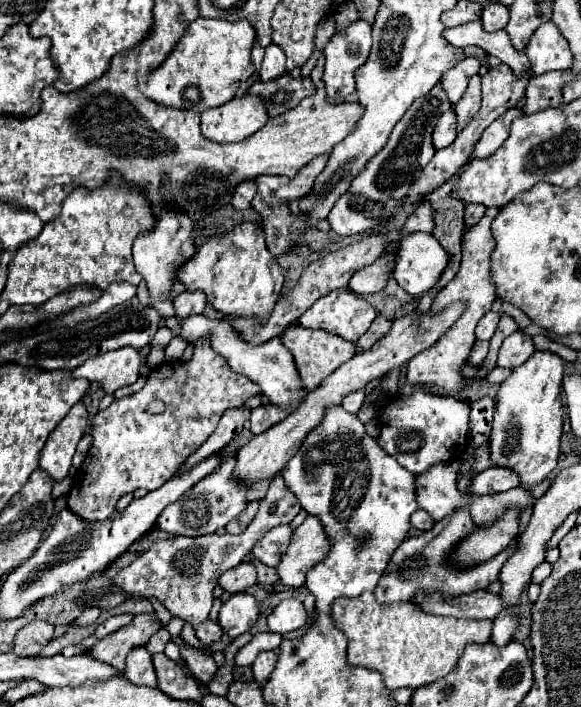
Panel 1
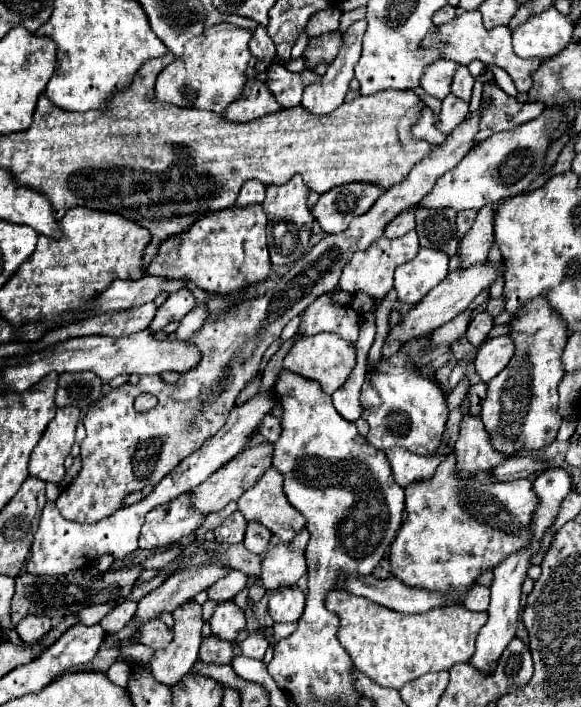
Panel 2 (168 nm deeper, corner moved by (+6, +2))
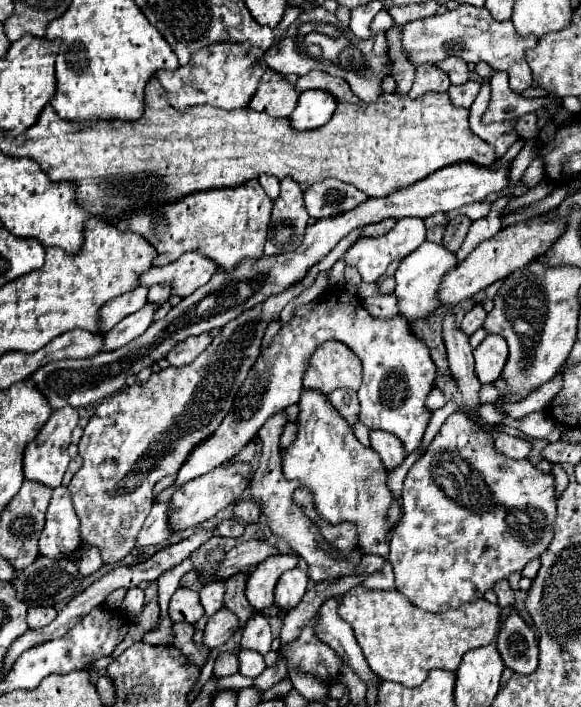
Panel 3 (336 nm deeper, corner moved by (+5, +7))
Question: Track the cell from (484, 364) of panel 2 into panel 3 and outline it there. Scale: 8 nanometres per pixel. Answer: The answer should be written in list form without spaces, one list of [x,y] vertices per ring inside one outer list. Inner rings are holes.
[[[488,335],[474,351],[476,359],[476,377],[480,383],[494,383],[500,377],[500,371],[508,359],[506,339],[500,335]]]

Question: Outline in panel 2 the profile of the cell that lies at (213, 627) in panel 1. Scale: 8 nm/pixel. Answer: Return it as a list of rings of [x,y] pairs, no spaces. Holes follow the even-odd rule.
[[[209,636],[201,642],[199,660],[205,664],[229,664],[233,660],[233,644]]]

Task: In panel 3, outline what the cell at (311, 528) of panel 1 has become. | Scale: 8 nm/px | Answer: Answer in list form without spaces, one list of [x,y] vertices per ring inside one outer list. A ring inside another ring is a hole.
[[[270,555],[252,573],[246,585],[246,597],[256,611],[262,611],[274,603],[274,587],[284,571],[298,567],[298,555]]]

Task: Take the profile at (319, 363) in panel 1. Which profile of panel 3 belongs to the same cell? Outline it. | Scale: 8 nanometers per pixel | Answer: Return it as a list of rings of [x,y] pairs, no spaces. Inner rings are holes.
[[[326,341],[312,353],[304,373],[304,387],[332,393],[338,387],[358,389],[362,383],[362,363],[358,357],[338,341]]]

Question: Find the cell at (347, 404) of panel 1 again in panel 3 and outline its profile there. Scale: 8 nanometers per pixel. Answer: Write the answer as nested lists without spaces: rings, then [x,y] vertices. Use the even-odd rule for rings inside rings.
[[[336,389],[328,395],[332,407],[350,423],[350,427],[356,423],[358,419],[358,397],[356,397],[356,391],[350,391],[350,389]]]

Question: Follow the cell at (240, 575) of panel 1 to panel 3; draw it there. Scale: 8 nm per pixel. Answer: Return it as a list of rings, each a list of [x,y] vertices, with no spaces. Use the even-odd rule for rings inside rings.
[[[214,581],[210,585],[204,585],[200,591],[200,601],[204,605],[206,615],[214,615],[218,609],[224,605],[224,591],[226,591],[226,581]]]

